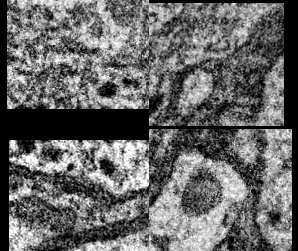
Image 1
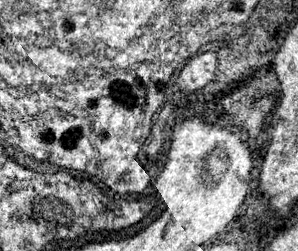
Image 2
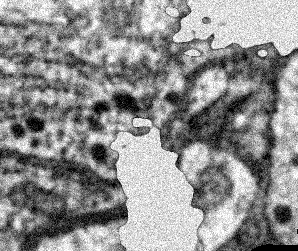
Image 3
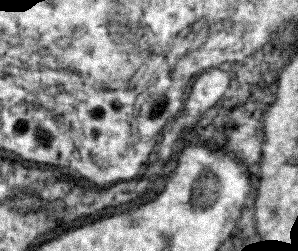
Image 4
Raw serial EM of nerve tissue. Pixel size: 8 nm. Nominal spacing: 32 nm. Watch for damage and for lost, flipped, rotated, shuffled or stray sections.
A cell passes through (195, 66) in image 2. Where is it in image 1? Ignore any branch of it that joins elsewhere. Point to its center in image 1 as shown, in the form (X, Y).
(199, 85)

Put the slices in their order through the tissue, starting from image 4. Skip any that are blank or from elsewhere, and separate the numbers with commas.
4, 1, 3, 2

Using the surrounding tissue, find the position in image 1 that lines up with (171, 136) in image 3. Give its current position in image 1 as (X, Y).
(164, 139)

